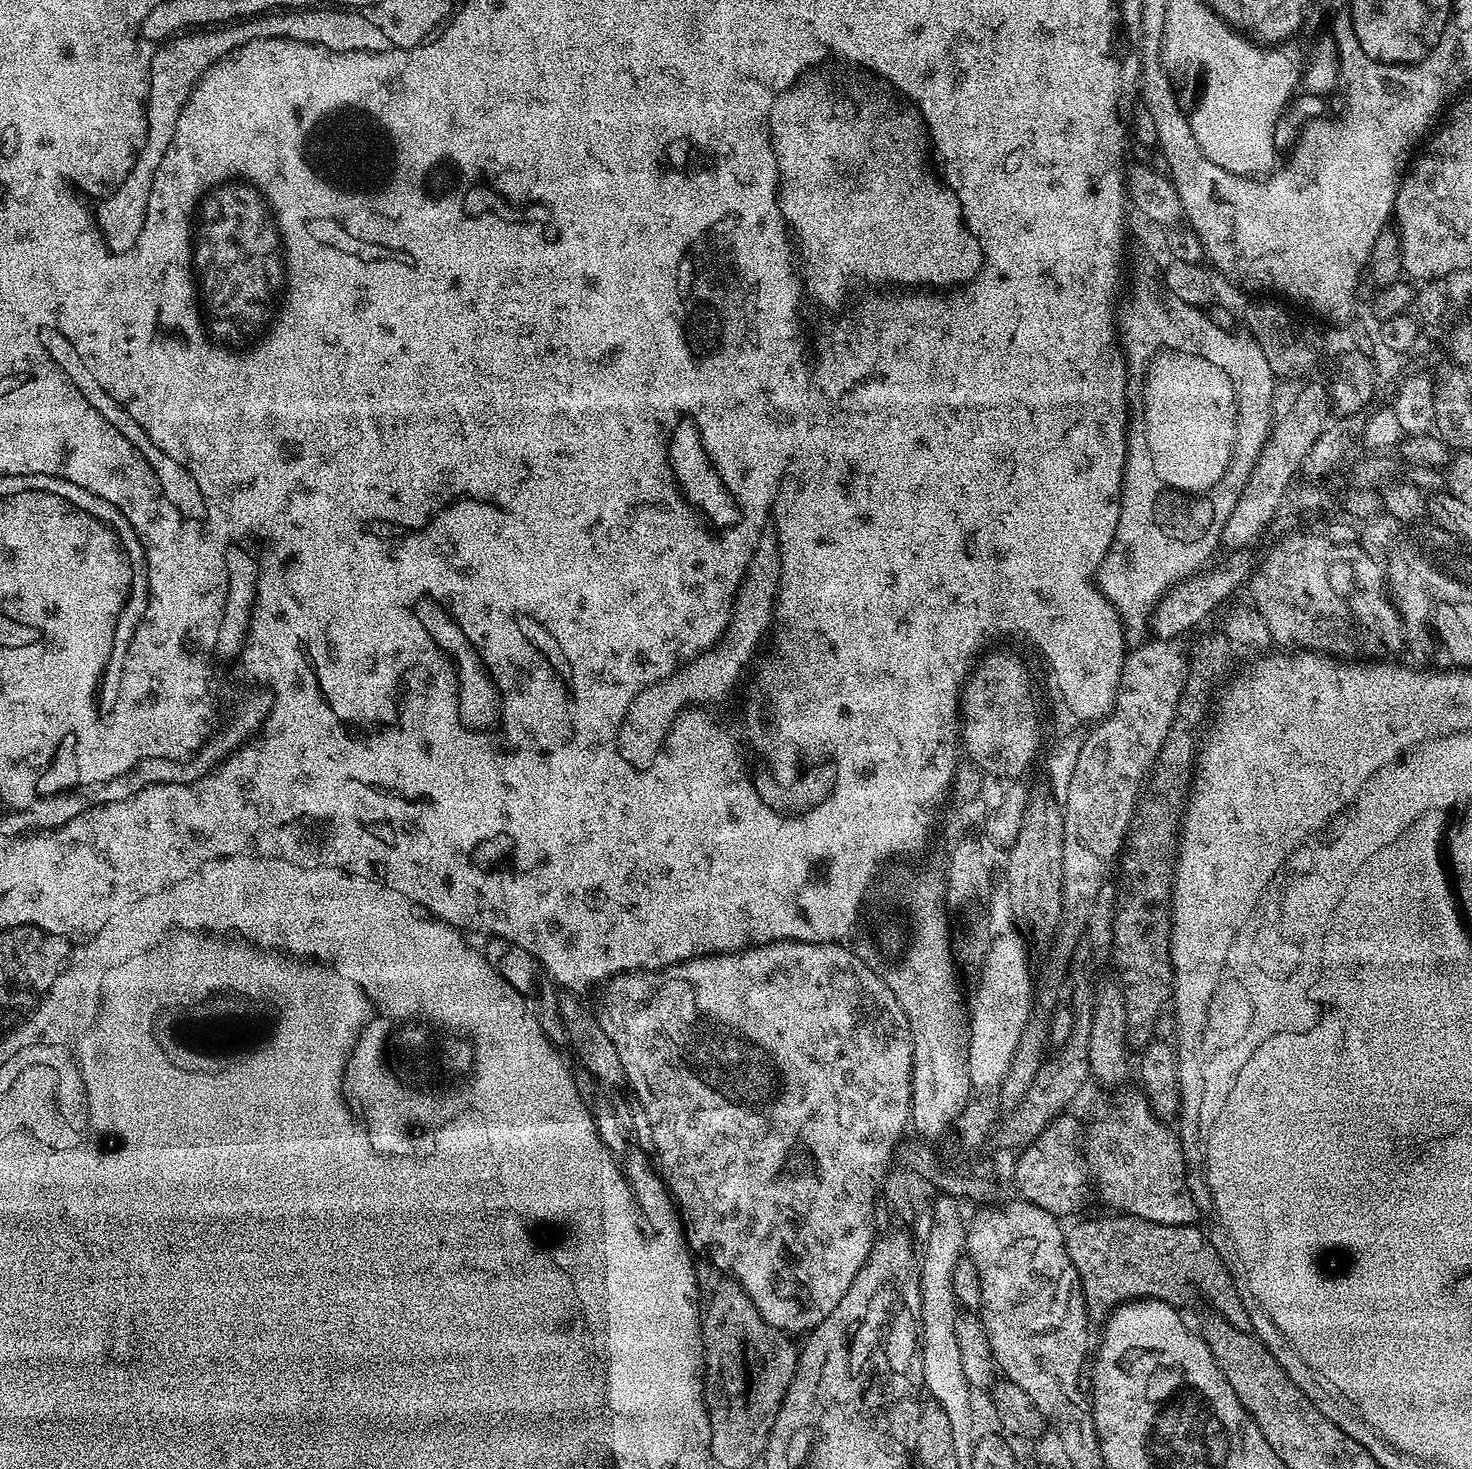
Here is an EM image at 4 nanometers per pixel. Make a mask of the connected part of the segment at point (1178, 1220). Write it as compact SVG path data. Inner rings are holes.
M1145 1093L1136 1095L1134 1116L1120 1116L1118 1120L1108 1120L1106 1124L1098 1124L1090 1136L1090 1156L1092 1168L1098 1176L1100 1188L1098 1198L1110 1207L1111 1211L1146 1219L1160 1225L1185 1226L1195 1221L1195 1209L1189 1206L1185 1191L1182 1189L1184 1178L1184 1161L1181 1148L1172 1143L1171 1135L1167 1134L1164 1124L1151 1110Z

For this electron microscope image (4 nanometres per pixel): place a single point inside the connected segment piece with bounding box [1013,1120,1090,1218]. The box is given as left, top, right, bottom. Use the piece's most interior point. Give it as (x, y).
(1048, 1177)

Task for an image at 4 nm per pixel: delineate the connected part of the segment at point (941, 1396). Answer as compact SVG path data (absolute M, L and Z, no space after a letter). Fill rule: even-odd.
M943 1219L935 1225L938 1230L933 1231L929 1238L929 1248L925 1250L924 1258L924 1271L925 1279L920 1283L920 1311L924 1312L924 1326L922 1326L922 1332L919 1333L919 1337L916 1340L916 1372L918 1380L920 1380L927 1392L934 1398L933 1403L943 1411L944 1416L951 1421L958 1416L958 1408L962 1406L962 1398L969 1392L969 1388L964 1380L964 1372L961 1370L959 1357L954 1345L954 1322L950 1317L954 1314L954 1290L952 1288L952 1270L956 1266L956 1262L963 1251L963 1229L956 1228L950 1225L949 1221Z

